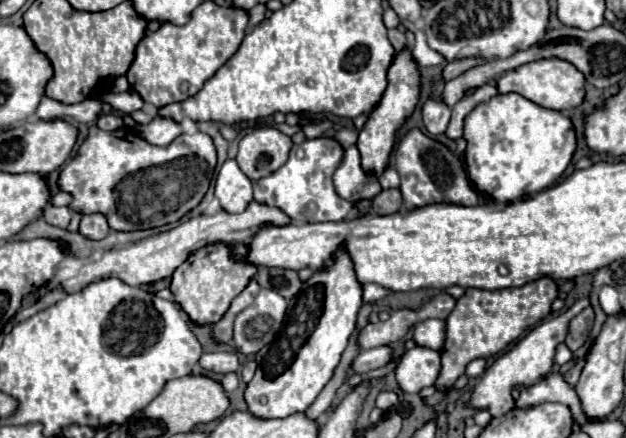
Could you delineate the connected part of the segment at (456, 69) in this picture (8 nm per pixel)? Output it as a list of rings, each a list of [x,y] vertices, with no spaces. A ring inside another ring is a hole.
[[[463,58],[463,60],[455,60],[455,62],[449,62],[449,64],[445,64],[445,70],[443,70],[443,78],[445,78],[445,80],[453,80],[453,78],[461,76],[463,72],[467,72],[469,68],[481,66],[481,64],[485,64],[485,62],[487,62],[485,58]]]

